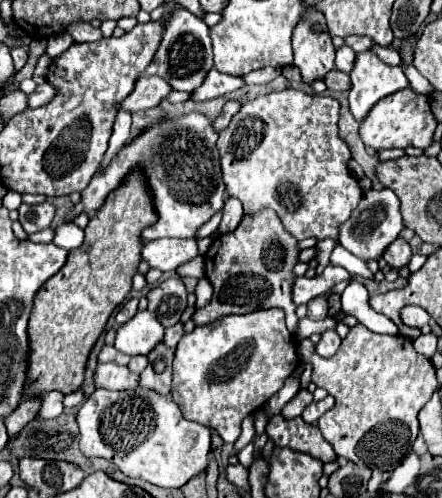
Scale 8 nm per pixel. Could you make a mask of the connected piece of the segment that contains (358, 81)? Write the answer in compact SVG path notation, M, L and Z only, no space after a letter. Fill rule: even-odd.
M371 51L357 53L349 77L353 83L349 91L349 105L357 121L361 121L383 97L409 87L403 67L387 65Z

